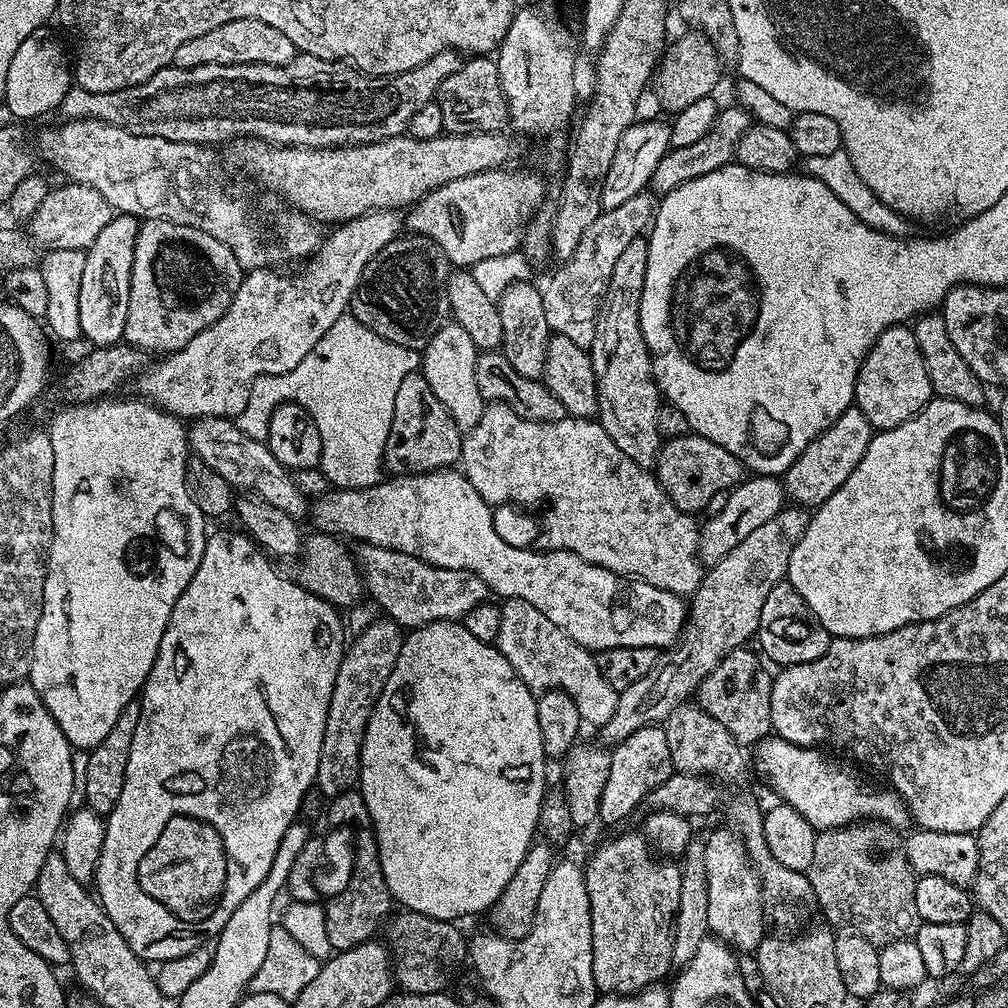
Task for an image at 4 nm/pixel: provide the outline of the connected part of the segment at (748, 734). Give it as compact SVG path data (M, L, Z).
M748 646L735 648L733 652L726 654L726 658L722 658L722 662L718 662L718 666L714 666L714 670L710 670L710 674L700 683L698 689L700 708L706 710L706 714L710 714L710 718L718 718L718 722L722 722L722 726L726 726L726 730L730 730L732 737L741 746L747 746L747 744L755 746L761 740L767 740L772 732L770 690L772 689L773 673L764 669L765 661L755 652L756 657L750 649L751 647Z

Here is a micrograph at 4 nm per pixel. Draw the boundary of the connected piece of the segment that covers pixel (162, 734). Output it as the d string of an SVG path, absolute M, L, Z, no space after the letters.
M235 531L216 532L213 536L211 533L205 539L202 562L198 562L198 570L194 570L194 578L190 578L190 586L186 586L186 590L182 590L182 598L178 598L178 602L174 602L174 610L170 614L166 634L162 634L162 642L158 646L156 661L138 697L140 717L138 718L138 727L134 729L134 742L130 742L130 762L126 762L126 782L122 782L122 794L118 798L114 810L107 816L104 825L104 841L102 842L102 854L98 858L98 866L94 877L94 892L100 905L104 907L104 913L110 918L110 922L114 922L114 926L118 926L122 938L126 938L130 950L134 950L134 954L138 954L138 958L145 962L153 962L152 960L163 962L182 958L183 955L190 954L194 949L204 946L206 939L204 939L203 932L220 933L223 927L226 926L226 922L229 921L230 914L234 914L234 910L238 909L238 906L241 906L242 902L250 896L250 892L266 878L266 874L270 871L271 862L278 851L278 844L282 841L282 836L286 834L286 830L290 829L291 824L296 822L301 815L304 796L313 791L316 775L318 774L318 758L322 758L322 734L326 734L326 714L330 710L330 694L334 690L334 678L338 678L340 663L346 651L346 639L344 640L344 636L346 637L346 624L336 605L327 604L322 597L306 591L302 586L298 586L287 575L281 574L279 576L276 573L275 566L272 565L275 563L269 559L264 549L243 531Z

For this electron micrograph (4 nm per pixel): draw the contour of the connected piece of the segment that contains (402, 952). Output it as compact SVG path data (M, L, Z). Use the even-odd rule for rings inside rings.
M400 910L391 917L387 928L389 940L387 943L394 953L394 980L399 987L401 984L404 992L414 994L443 992L449 987L447 984L451 982L452 975L463 964L465 967L469 941L466 936L464 940L463 934L456 929L459 927L453 921Z

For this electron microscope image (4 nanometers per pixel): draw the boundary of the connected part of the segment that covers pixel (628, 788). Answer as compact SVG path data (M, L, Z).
M653 726L634 730L621 744L611 749L610 774L606 777L606 786L602 790L599 823L620 824L639 804L643 805L648 799L654 786L662 786L666 778L674 771L670 758L670 746L666 742L663 727Z

